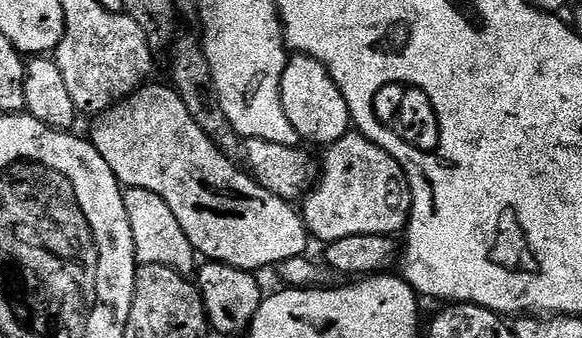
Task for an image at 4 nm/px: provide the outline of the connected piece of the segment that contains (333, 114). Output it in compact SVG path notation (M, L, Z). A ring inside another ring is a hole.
M295 53L281 75L281 103L299 138L304 142L312 141L318 147L337 143L337 139L341 139L353 125L345 95L341 95L329 71L325 71L317 59L306 57L303 53Z

